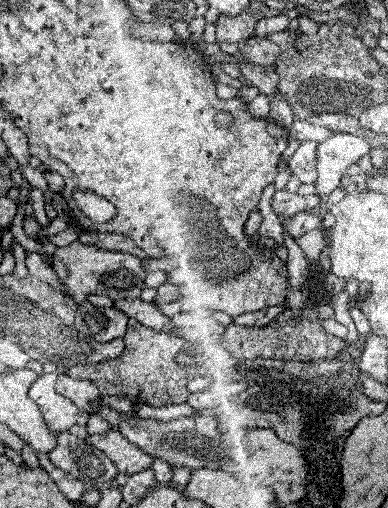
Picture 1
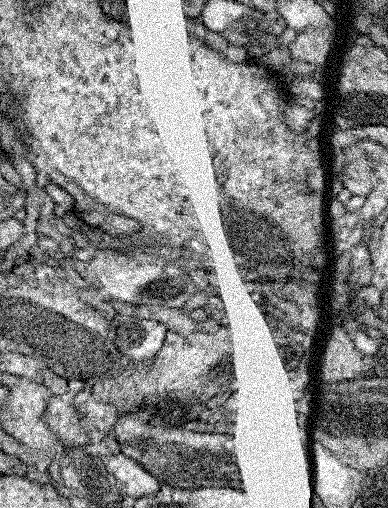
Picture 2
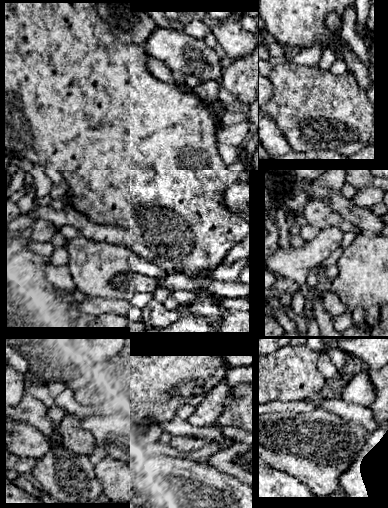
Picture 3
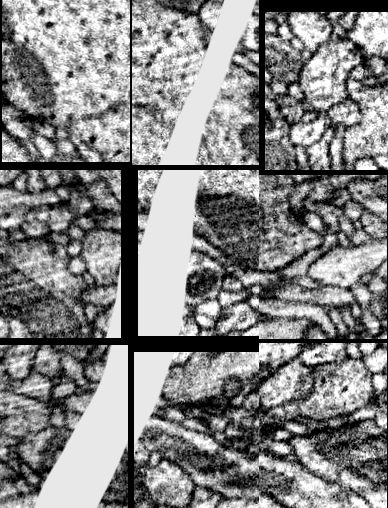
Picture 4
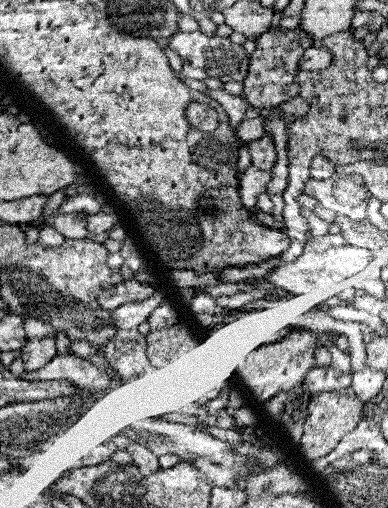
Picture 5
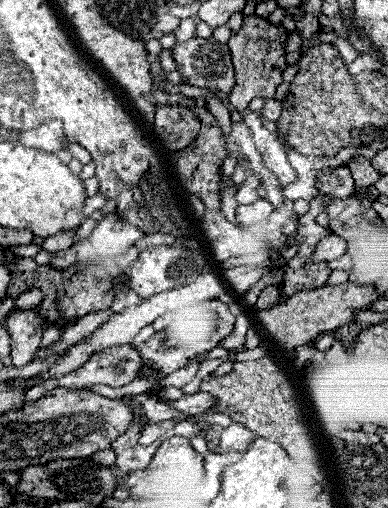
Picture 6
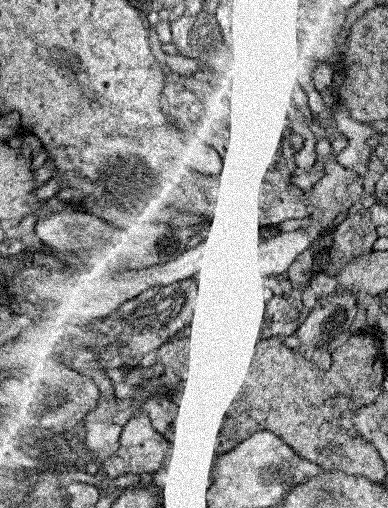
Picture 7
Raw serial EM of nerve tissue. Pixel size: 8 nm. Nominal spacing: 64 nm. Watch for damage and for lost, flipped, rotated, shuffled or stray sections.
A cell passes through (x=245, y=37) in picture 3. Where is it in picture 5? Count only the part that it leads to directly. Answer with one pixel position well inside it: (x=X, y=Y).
(x=249, y=17)

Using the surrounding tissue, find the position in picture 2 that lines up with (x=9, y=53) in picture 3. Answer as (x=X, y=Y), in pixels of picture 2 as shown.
(x=19, y=54)

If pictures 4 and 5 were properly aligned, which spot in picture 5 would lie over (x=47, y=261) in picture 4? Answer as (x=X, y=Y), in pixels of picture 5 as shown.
(x=75, y=261)

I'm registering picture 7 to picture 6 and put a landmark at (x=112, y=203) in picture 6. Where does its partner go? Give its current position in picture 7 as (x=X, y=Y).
(x=63, y=194)

